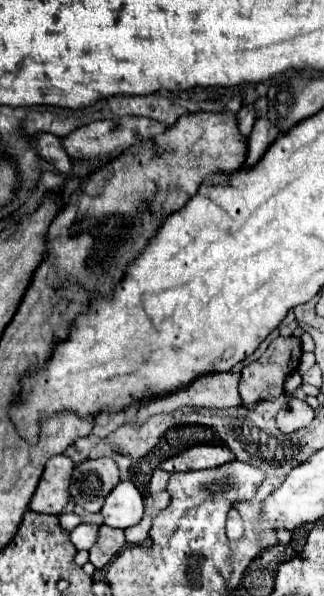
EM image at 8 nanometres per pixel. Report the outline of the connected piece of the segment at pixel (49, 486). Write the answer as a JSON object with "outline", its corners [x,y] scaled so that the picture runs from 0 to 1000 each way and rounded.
{"outline":[[[167,763],[148,770],[117,820],[93,841],[93,854],[111,861],[179,864],[210,844],[210,814],[228,777],[204,763]]]}

